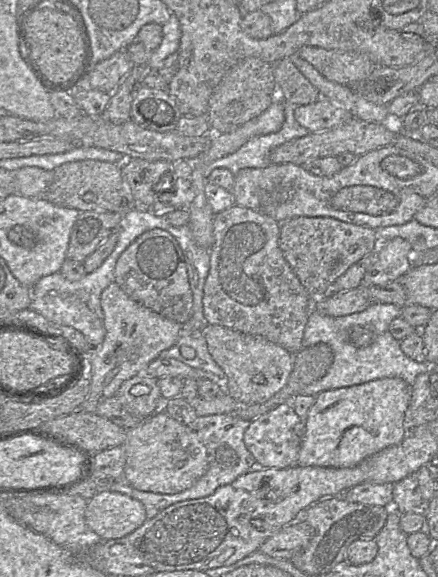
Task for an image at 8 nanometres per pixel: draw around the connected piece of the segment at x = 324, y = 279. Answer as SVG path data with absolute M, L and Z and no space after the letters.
M295 217L280 224L279 247L285 260L312 296L329 293L332 283L348 268L379 246L374 229L346 223L331 217Z

